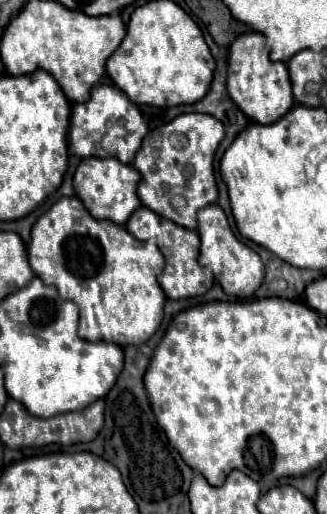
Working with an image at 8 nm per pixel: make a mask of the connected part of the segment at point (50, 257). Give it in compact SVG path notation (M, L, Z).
M78 197L58 199L32 227L32 241L28 245L32 271L46 283L54 285L66 301L80 307L78 335L86 341L108 341L120 347L146 343L162 323L166 295L156 277L164 269L164 255L154 243L142 243L132 237L124 225L106 219L94 219L86 213Z

